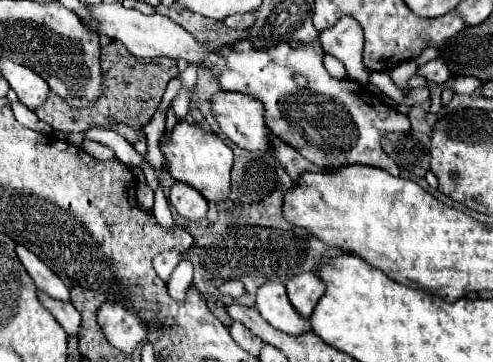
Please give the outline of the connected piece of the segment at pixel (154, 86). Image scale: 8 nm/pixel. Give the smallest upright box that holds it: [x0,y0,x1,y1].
[35,40,179,132]

